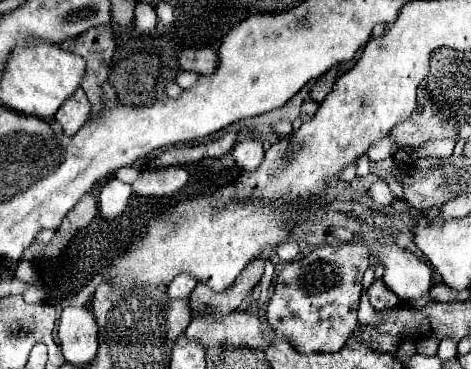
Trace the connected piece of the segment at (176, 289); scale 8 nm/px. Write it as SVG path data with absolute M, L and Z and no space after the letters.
M186 273L176 275L176 277L172 279L172 283L168 285L168 297L170 297L170 299L184 299L184 297L188 297L188 295L194 291L196 283L198 283L198 281L196 281L192 275L186 275Z

